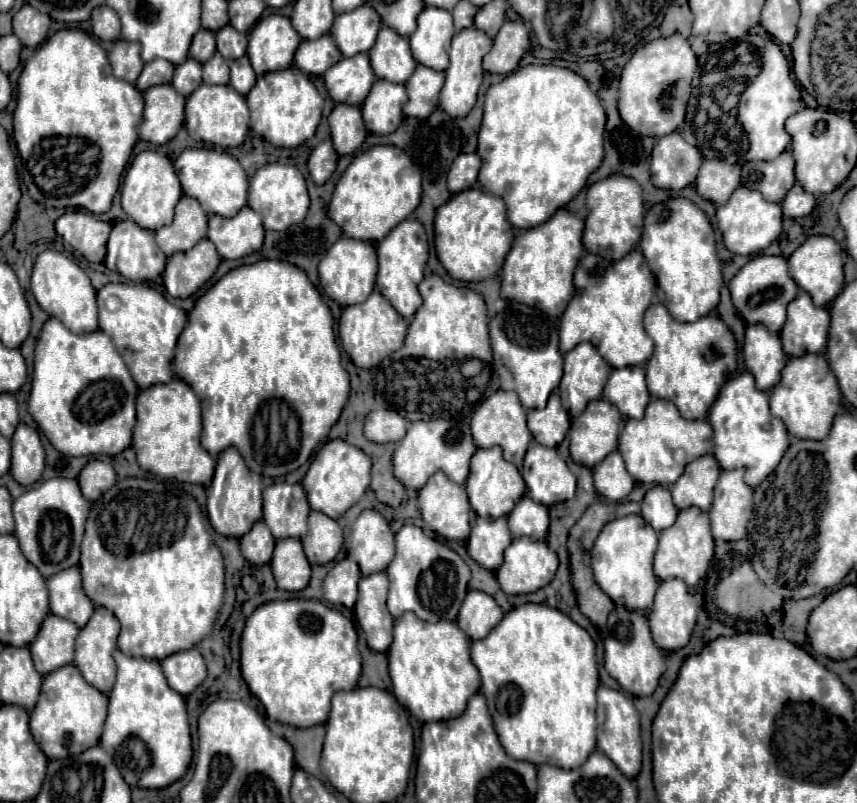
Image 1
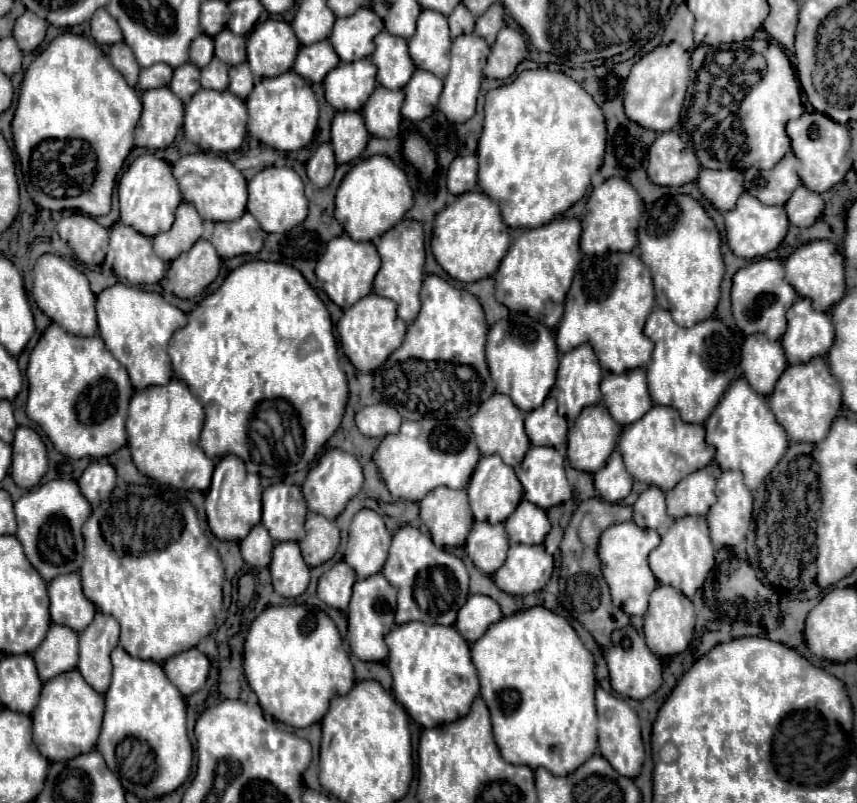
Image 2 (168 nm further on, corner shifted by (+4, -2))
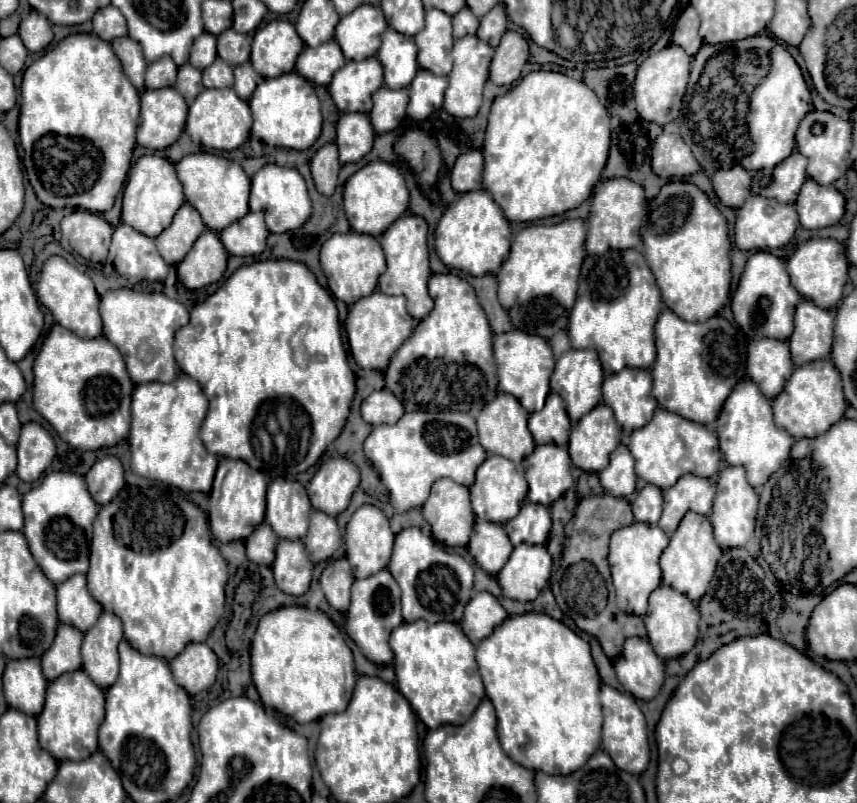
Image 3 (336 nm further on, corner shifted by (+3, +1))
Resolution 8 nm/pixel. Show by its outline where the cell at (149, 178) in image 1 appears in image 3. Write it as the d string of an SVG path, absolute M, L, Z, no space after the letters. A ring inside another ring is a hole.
M142 156L132 170L128 172L124 186L124 202L122 202L122 222L138 228L138 232L146 232L146 236L156 238L164 228L170 226L174 212L184 204L182 182L174 172L174 164L160 156Z

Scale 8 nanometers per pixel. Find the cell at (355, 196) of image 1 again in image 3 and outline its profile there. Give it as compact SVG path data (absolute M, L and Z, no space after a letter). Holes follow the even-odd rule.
M374 160L354 172L344 186L344 214L350 228L358 234L380 236L408 208L408 188L400 170L384 160Z

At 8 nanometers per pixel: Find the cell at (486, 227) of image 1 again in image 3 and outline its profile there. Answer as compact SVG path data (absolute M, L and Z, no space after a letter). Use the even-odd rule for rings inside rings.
M474 190L456 198L456 202L446 208L436 226L436 252L440 260L464 274L484 276L496 274L500 264L510 252L510 222L504 218L502 210L494 204L490 192Z

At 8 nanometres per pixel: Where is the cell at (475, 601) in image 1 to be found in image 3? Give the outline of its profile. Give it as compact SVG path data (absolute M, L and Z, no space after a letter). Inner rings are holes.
M478 592L466 604L464 618L460 620L460 628L474 644L478 644L506 618L508 618L506 610L490 592Z

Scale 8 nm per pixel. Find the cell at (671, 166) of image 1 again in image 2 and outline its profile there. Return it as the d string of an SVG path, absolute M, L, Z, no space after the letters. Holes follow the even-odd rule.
M675 131L661 133L649 147L647 175L657 185L681 187L697 179L701 165L693 149Z

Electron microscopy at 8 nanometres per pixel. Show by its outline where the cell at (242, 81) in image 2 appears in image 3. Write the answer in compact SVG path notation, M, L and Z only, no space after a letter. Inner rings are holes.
M244 62L240 66L234 68L234 92L238 92L238 96L242 96L242 100L248 100L258 84L258 74L254 72L250 62Z

